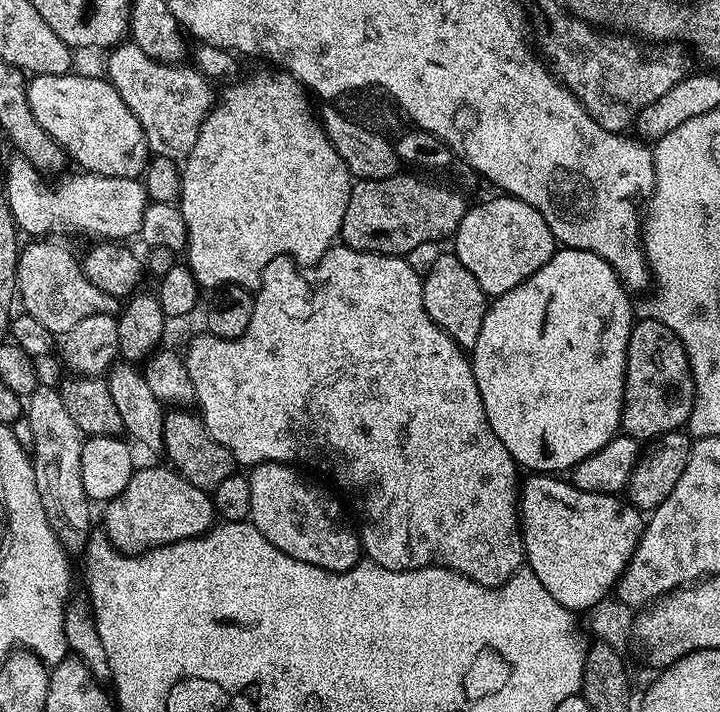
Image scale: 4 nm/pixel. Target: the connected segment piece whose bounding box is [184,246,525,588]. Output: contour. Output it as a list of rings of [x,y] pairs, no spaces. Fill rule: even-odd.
[[[333,246],[317,264],[301,268],[283,259],[271,260],[262,274],[260,287],[255,289],[254,315],[250,318],[250,326],[246,326],[246,334],[237,340],[223,340],[207,334],[196,336],[188,344],[184,361],[190,370],[190,382],[194,382],[200,419],[204,421],[206,430],[210,430],[214,442],[222,442],[222,446],[230,450],[237,465],[309,464],[312,468],[321,468],[352,499],[360,515],[360,546],[363,555],[372,563],[390,570],[449,568],[478,582],[483,588],[496,588],[505,584],[525,563],[524,535],[520,532],[518,511],[518,465],[510,450],[502,446],[498,434],[490,430],[482,394],[465,349],[459,348],[432,321],[430,314],[426,314],[423,289],[421,273],[415,272],[407,259],[381,256],[379,252],[359,252],[353,248]]]

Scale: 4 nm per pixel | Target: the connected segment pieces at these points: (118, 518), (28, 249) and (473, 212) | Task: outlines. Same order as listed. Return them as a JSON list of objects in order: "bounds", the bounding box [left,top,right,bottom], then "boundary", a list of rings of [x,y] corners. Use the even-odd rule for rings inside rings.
[{"bounds":[102,467,217,554],"boundary":[[[171,467],[140,468],[133,471],[126,490],[107,501],[102,531],[119,552],[139,554],[179,540],[202,536],[217,523],[213,497],[198,486],[190,486]]]},{"bounds":[16,238,118,334],"boundary":[[[36,238],[19,249],[16,257],[16,290],[18,300],[24,303],[23,311],[30,318],[34,318],[37,322],[42,322],[42,326],[46,326],[46,330],[50,330],[53,334],[63,334],[74,330],[74,326],[78,322],[82,322],[82,318],[90,318],[90,314],[98,314],[99,312],[115,313],[118,308],[118,300],[110,294],[103,293],[102,290],[94,286],[81,268],[81,261],[68,248],[63,248],[60,244],[55,244],[52,238]]]},{"bounds":[454,194,558,298],"boundary":[[[496,194],[493,200],[484,200],[473,208],[471,205],[456,228],[454,243],[454,254],[462,262],[462,266],[466,266],[466,270],[470,270],[474,278],[478,278],[478,286],[482,286],[484,295],[489,298],[514,290],[514,286],[518,286],[527,276],[532,276],[539,268],[546,266],[546,262],[550,262],[550,258],[558,251],[554,234],[550,226],[546,226],[546,218],[542,218],[542,214],[534,210],[534,206],[515,200],[507,194]]]}]

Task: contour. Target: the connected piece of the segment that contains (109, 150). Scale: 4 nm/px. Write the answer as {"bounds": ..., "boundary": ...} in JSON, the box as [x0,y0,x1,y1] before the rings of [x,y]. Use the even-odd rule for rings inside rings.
{"bounds":[28,71,150,177],"boundary":[[[75,71],[66,74],[42,74],[41,76],[32,76],[28,80],[28,105],[34,114],[34,118],[38,122],[38,126],[42,126],[42,130],[46,130],[50,134],[50,138],[54,138],[54,142],[58,142],[69,157],[72,156],[80,163],[79,167],[86,172],[96,172],[100,176],[135,176],[143,177],[144,169],[148,166],[150,153],[148,143],[144,137],[142,126],[138,126],[138,118],[134,118],[134,114],[130,114],[130,106],[126,106],[126,102],[122,102],[122,98],[118,94],[118,90],[114,90],[114,86],[106,78],[100,80],[96,76],[76,76]]]}

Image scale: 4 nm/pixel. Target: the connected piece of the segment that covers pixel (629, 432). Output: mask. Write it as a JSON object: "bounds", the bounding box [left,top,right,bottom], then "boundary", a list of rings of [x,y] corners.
{"bounds":[620,319,695,442],"boundary":[[[637,319],[632,326],[626,354],[624,405],[620,419],[623,435],[651,442],[657,436],[683,429],[692,413],[695,397],[690,362],[678,334],[657,320]]]}

